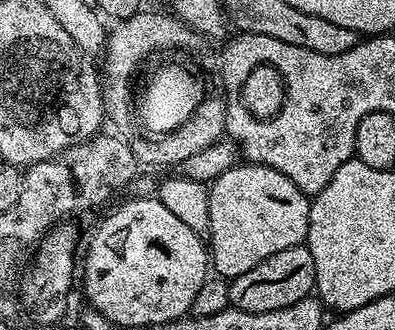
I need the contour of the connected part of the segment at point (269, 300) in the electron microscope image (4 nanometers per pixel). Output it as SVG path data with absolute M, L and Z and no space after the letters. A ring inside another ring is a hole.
M305 243L288 247L288 251L276 251L276 255L268 255L264 263L256 263L252 271L244 271L244 275L233 278L229 287L230 305L235 309L249 313L280 311L315 292L314 260Z

